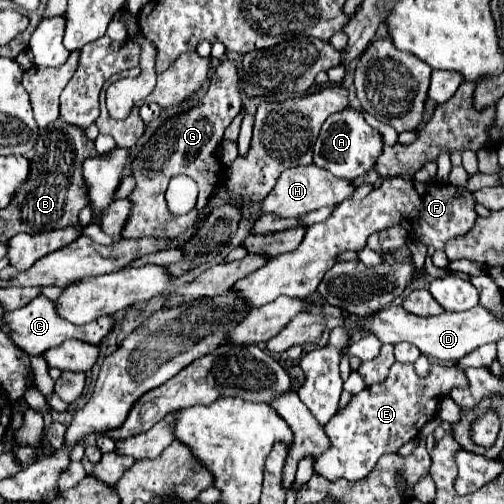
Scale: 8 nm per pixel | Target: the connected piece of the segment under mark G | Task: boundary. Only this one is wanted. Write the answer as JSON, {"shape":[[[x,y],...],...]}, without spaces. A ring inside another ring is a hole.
{"shape":[[[223,60],[211,76],[211,86],[201,100],[201,104],[185,114],[173,116],[167,120],[157,134],[145,144],[143,152],[133,160],[133,176],[137,180],[137,188],[133,190],[133,218],[129,220],[129,226],[123,230],[123,238],[129,236],[145,236],[153,234],[155,238],[169,236],[175,238],[183,232],[187,232],[199,212],[207,206],[207,200],[215,188],[215,184],[223,178],[223,166],[217,158],[217,146],[221,144],[225,128],[233,122],[233,118],[241,112],[241,96],[239,96],[239,74],[231,60]],[[187,174],[191,176],[199,186],[199,198],[197,208],[191,210],[185,216],[173,216],[165,204],[165,190],[171,180],[171,176]]]}

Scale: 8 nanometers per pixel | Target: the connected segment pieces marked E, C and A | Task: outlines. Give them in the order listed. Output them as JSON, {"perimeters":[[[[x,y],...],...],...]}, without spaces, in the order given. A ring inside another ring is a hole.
{"perimeters":[[[[395,362],[389,376],[377,386],[359,392],[345,410],[335,414],[325,426],[333,446],[315,462],[315,472],[325,478],[359,480],[365,478],[383,454],[399,452],[399,448],[419,434],[419,430],[439,412],[439,404],[453,388],[469,388],[465,370],[455,364],[433,362],[427,376],[419,376],[413,364]]],[[[37,296],[27,306],[13,310],[13,312],[7,312],[3,330],[27,354],[43,354],[45,350],[49,350],[53,346],[61,346],[65,340],[83,340],[89,344],[101,344],[103,338],[107,338],[107,334],[113,330],[113,324],[115,324],[115,320],[111,316],[101,316],[101,318],[85,324],[85,326],[71,324],[69,320],[65,320],[57,314],[57,304],[53,300],[49,300],[45,296]]],[[[349,106],[341,112],[331,114],[325,120],[321,134],[319,134],[315,148],[313,148],[313,154],[315,154],[313,162],[323,170],[329,170],[333,176],[355,180],[375,166],[381,152],[383,152],[383,136],[365,122],[361,108]]]]}

